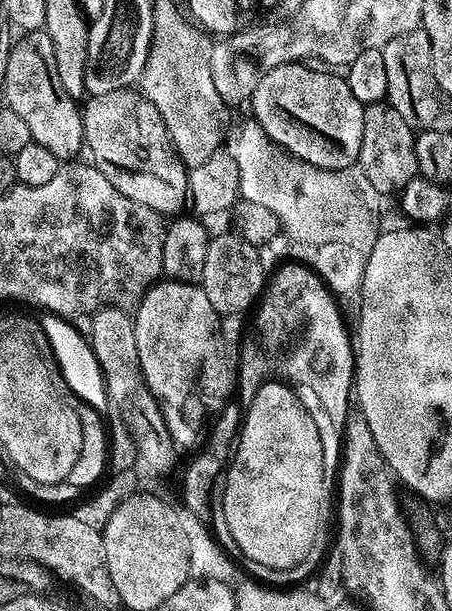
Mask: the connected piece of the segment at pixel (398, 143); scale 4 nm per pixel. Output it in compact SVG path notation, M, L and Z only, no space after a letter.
M388 101L366 106L363 113L363 145L359 145L357 163L378 195L392 196L394 193L401 193L409 182L418 178L416 140L413 128L407 125L407 121L403 121L403 117L399 117L399 113L395 113Z

